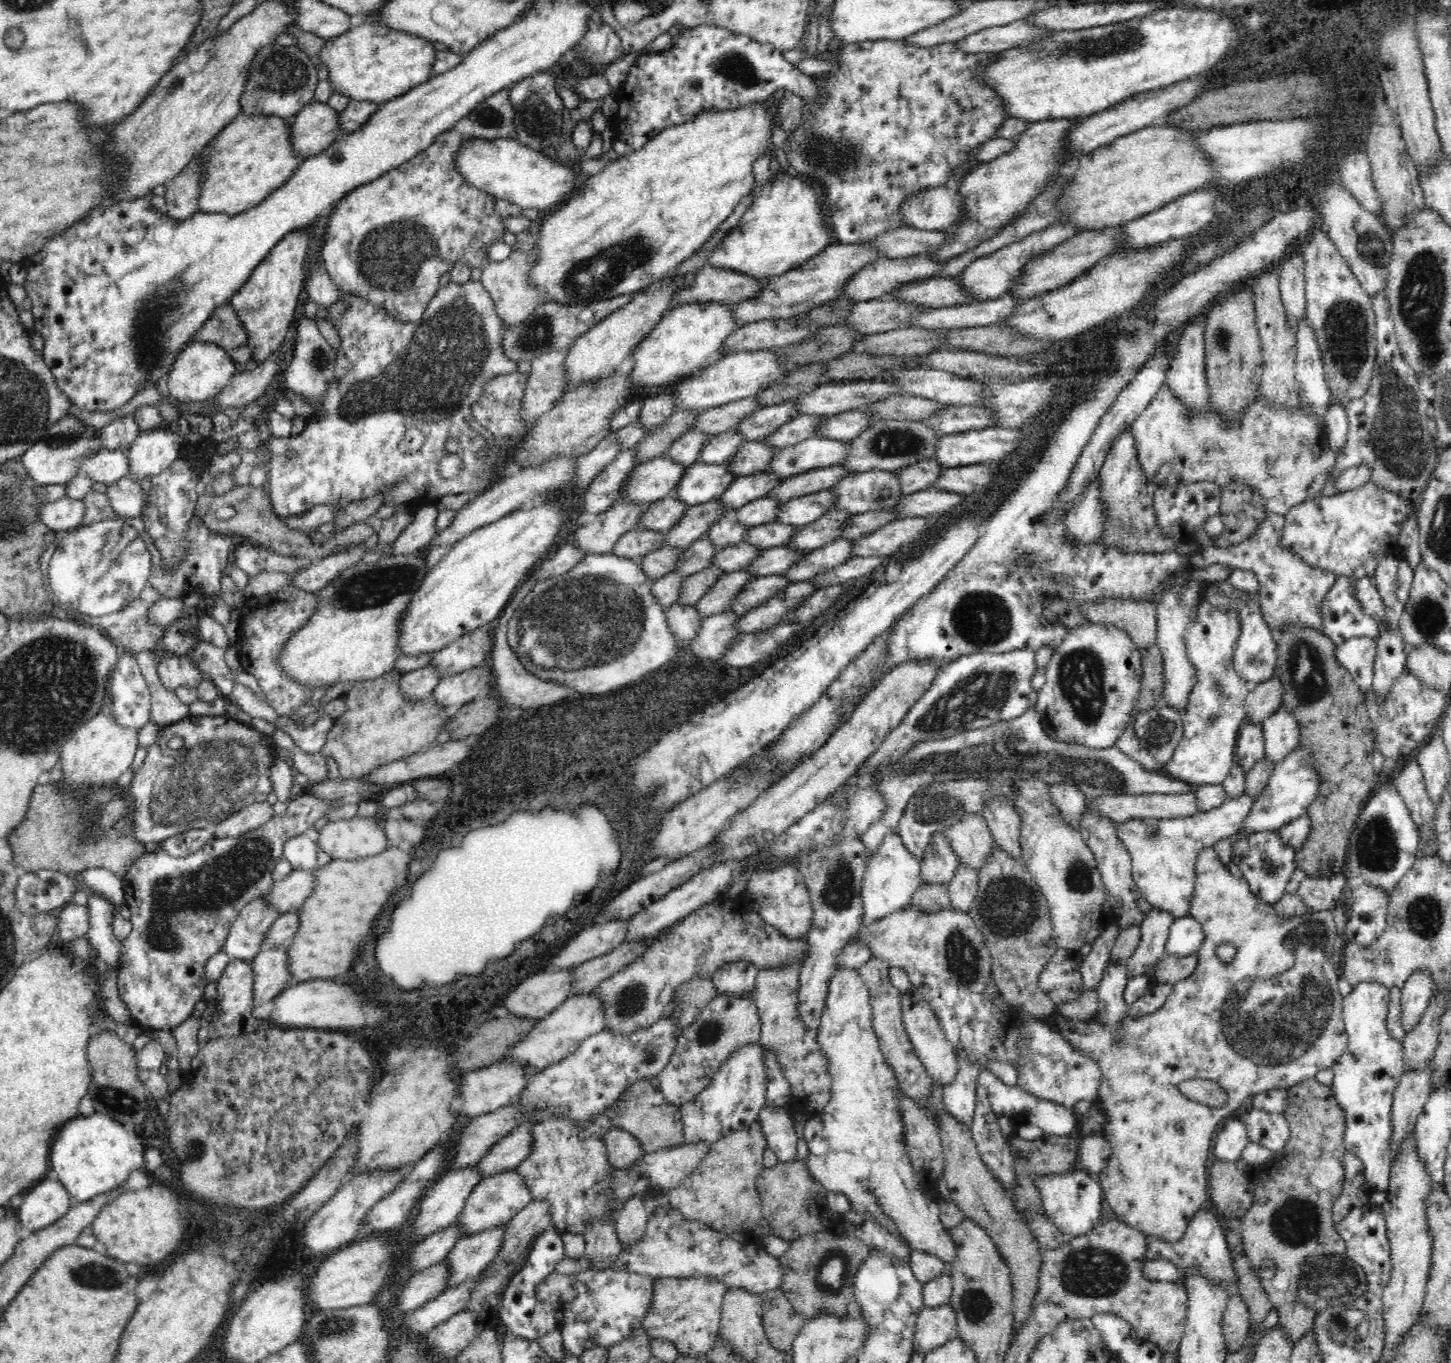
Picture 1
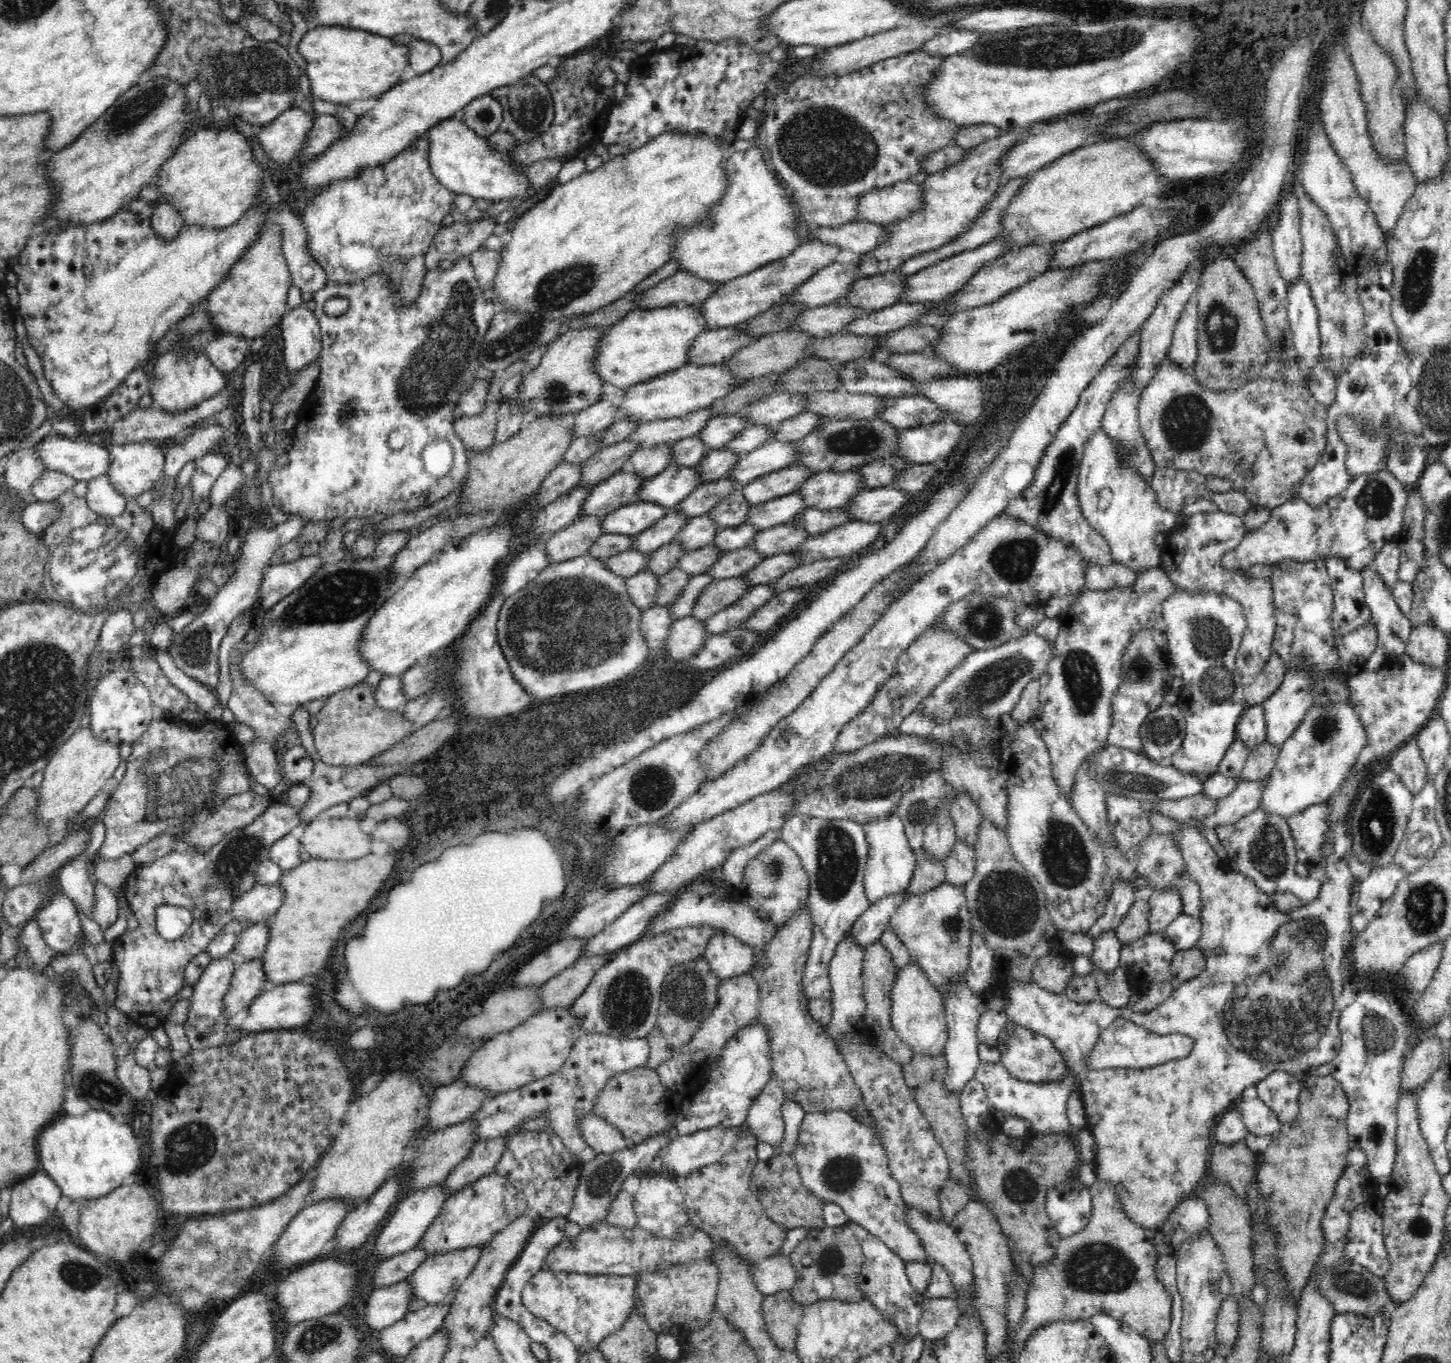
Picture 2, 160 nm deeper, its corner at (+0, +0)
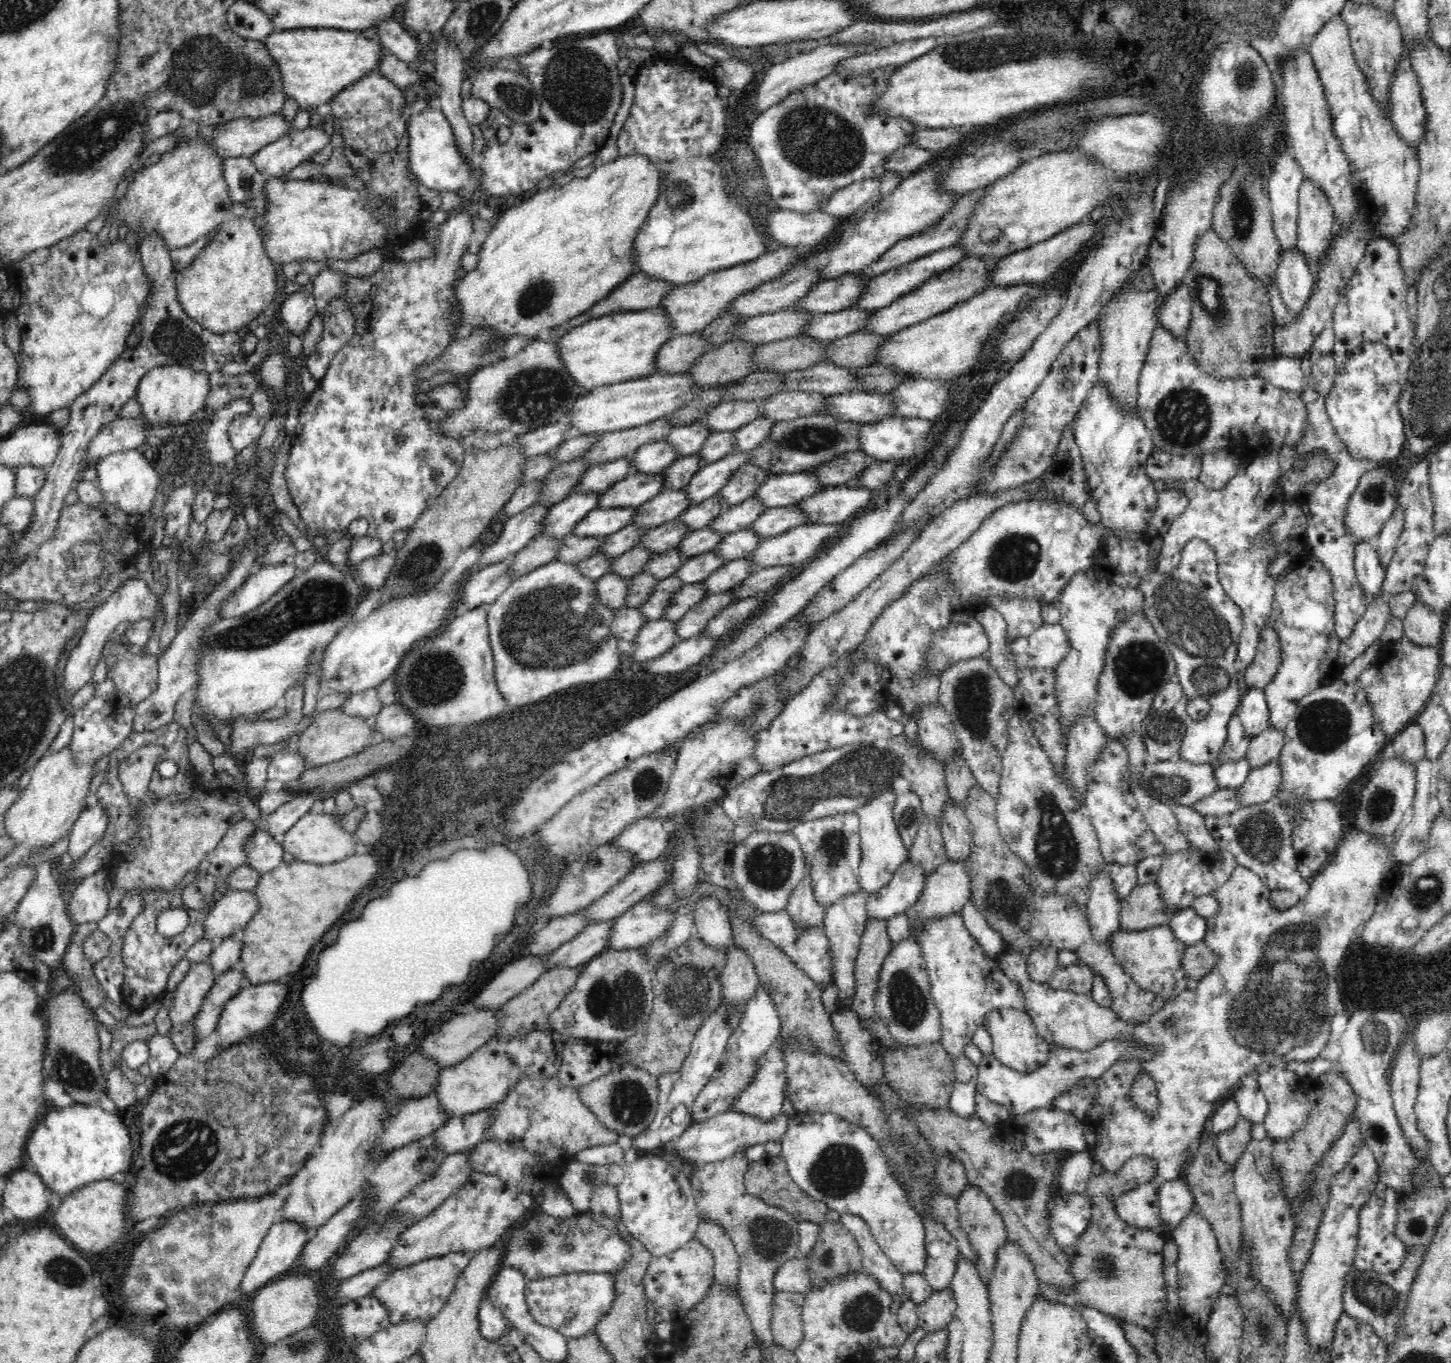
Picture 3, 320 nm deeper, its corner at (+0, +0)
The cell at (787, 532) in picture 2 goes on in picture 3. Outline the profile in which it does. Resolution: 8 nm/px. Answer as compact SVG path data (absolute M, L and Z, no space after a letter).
M751 528L725 533L723 537L724 540L720 540L713 552L724 561L747 558L764 540L764 536L756 534Z

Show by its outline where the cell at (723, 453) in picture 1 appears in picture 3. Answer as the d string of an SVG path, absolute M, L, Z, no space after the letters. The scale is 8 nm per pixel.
M664 439L639 446L630 457L634 472L650 474L661 473L678 457L682 456Z

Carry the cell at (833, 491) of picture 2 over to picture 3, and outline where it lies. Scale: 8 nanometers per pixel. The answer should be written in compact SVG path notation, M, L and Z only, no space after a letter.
M810 472L804 473L772 473L768 480L758 488L754 499L762 503L762 507L775 508L800 504L810 498L814 492L824 490L818 477Z

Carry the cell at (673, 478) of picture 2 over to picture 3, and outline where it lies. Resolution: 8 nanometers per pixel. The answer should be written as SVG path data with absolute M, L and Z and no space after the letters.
M638 473L628 476L610 486L606 492L601 493L600 508L616 509L642 506L656 494L660 494L664 487L664 477L661 473Z

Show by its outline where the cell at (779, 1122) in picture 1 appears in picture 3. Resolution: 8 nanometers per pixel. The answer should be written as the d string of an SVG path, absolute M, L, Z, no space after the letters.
M779 1037L770 1048L763 1054L757 1062L757 1069L752 1080L744 1091L738 1094L737 1099L734 1099L734 1111L749 1116L756 1116L759 1120L774 1120L782 1114L784 1106L786 1089L786 1063L784 1063L784 1055L782 1055L783 1040Z

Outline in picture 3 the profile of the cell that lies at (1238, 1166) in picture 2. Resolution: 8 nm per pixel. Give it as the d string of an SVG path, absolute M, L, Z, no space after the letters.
M1240 1116L1235 1127L1217 1134L1216 1149L1222 1160L1226 1161L1232 1170L1238 1162L1239 1156L1252 1140L1250 1130L1252 1130L1252 1124Z

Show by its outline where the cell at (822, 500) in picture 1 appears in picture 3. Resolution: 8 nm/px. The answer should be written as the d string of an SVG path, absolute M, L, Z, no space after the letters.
M748 498L740 504L730 505L729 509L722 512L712 524L708 524L706 528L714 532L731 533L737 530L748 529L756 522L756 518L766 510L762 507L762 503L758 499Z

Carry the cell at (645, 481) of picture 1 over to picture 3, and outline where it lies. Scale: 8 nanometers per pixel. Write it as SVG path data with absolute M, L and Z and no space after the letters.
M573 493L568 498L552 505L546 522L539 531L539 536L553 536L563 538L578 524L582 518L592 512L594 508L600 508L600 493L578 494Z

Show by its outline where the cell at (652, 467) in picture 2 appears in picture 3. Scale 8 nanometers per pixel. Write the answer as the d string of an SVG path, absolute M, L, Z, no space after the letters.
M631 457L619 458L612 462L604 462L592 465L582 476L580 484L576 486L574 493L591 494L604 493L616 482L634 475L634 468L631 465Z

